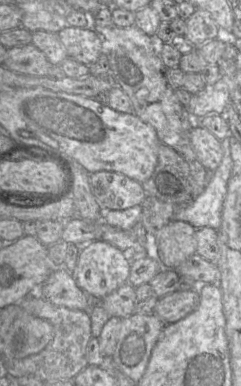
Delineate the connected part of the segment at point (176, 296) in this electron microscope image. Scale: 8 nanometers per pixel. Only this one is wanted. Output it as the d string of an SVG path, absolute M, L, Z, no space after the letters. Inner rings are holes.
M197 289L175 291L158 299L153 313L165 324L177 322L193 312L200 301Z

